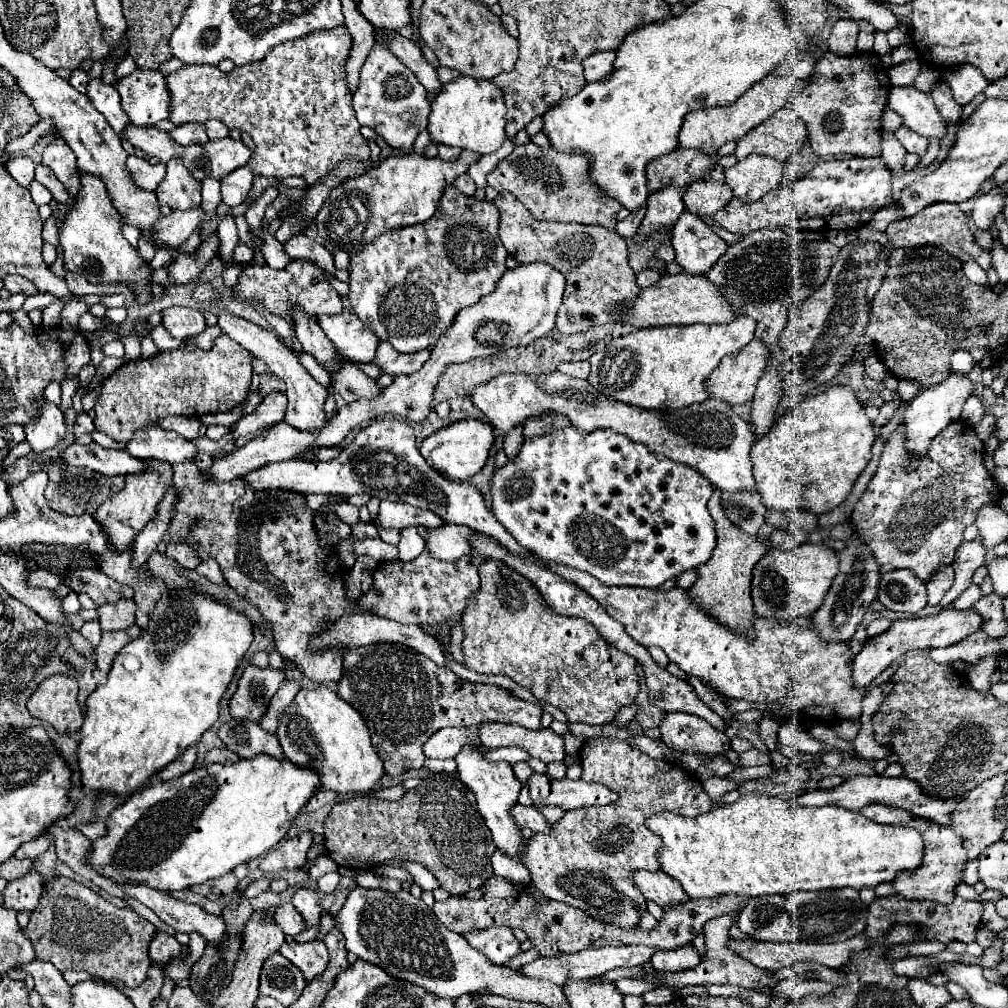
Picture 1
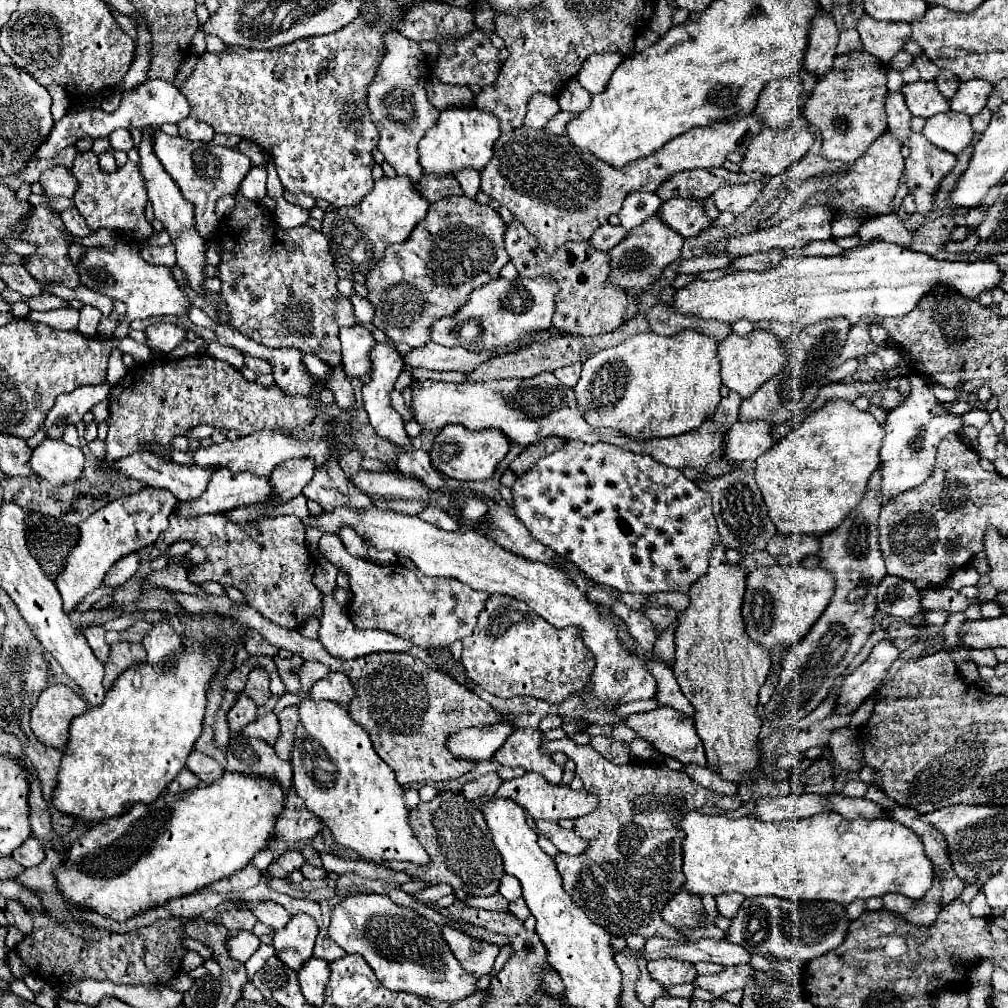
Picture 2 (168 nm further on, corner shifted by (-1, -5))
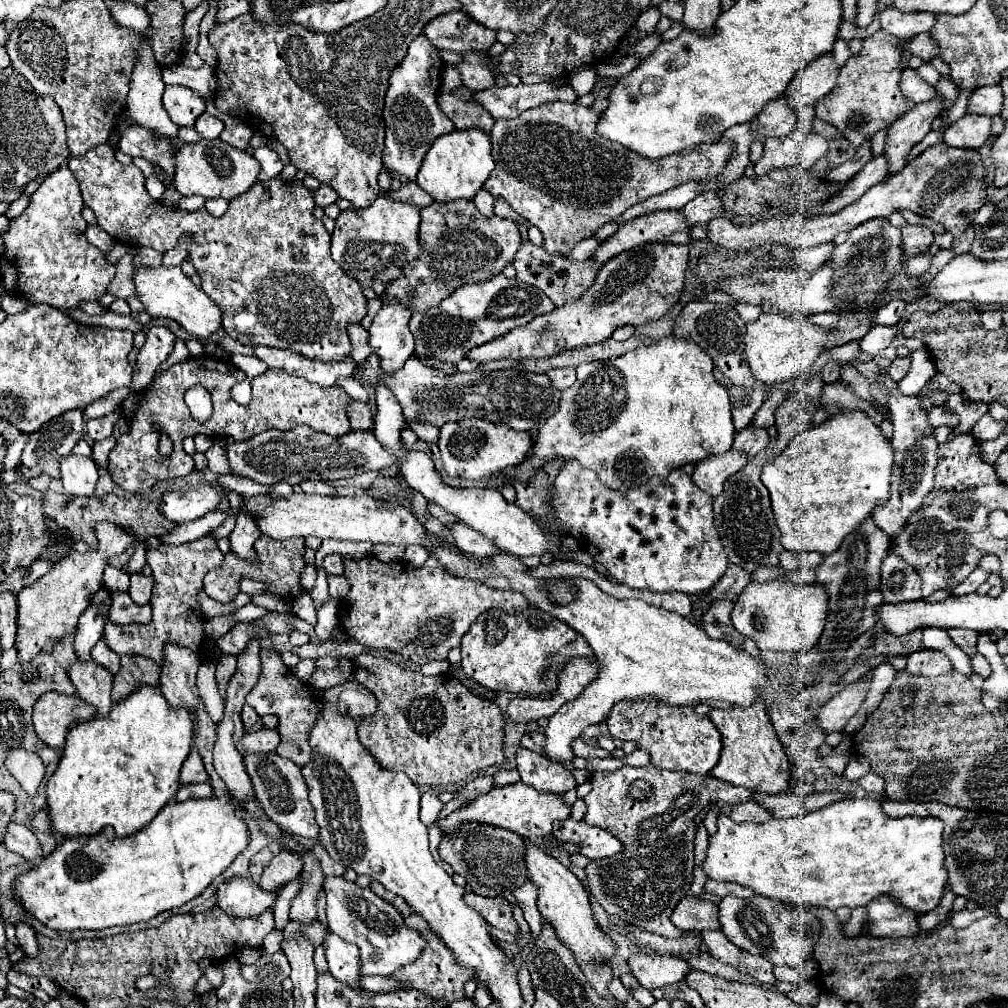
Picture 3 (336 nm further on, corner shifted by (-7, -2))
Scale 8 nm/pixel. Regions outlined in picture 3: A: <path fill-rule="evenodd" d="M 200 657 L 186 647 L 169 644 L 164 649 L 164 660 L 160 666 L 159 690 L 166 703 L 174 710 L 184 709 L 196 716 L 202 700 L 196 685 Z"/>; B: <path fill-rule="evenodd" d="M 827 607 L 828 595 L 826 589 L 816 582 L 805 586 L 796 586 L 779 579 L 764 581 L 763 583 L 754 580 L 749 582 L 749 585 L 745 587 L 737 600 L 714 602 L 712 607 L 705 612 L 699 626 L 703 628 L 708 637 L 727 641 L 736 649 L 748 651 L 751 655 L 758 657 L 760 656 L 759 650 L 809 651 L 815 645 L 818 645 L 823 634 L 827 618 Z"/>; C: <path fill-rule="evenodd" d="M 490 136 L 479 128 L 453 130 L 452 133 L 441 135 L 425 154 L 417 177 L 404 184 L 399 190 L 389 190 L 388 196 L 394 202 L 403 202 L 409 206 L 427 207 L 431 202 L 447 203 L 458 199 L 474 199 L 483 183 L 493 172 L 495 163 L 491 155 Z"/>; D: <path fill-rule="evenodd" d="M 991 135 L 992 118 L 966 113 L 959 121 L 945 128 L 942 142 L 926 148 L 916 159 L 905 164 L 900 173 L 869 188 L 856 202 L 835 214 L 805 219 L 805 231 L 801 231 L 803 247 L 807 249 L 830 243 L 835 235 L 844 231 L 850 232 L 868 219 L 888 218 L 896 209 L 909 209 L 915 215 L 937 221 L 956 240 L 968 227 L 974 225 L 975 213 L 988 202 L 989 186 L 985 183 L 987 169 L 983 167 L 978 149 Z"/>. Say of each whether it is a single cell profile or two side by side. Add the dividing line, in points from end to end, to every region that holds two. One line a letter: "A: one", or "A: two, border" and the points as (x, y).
A: one
B: two, border (735, 601), (730, 611), (732, 625), (740, 634), (751, 639), (759, 649)
C: two, border (415, 180), (416, 184), (433, 201)
D: two, border (942, 142), (953, 147), (975, 148), (977, 150)

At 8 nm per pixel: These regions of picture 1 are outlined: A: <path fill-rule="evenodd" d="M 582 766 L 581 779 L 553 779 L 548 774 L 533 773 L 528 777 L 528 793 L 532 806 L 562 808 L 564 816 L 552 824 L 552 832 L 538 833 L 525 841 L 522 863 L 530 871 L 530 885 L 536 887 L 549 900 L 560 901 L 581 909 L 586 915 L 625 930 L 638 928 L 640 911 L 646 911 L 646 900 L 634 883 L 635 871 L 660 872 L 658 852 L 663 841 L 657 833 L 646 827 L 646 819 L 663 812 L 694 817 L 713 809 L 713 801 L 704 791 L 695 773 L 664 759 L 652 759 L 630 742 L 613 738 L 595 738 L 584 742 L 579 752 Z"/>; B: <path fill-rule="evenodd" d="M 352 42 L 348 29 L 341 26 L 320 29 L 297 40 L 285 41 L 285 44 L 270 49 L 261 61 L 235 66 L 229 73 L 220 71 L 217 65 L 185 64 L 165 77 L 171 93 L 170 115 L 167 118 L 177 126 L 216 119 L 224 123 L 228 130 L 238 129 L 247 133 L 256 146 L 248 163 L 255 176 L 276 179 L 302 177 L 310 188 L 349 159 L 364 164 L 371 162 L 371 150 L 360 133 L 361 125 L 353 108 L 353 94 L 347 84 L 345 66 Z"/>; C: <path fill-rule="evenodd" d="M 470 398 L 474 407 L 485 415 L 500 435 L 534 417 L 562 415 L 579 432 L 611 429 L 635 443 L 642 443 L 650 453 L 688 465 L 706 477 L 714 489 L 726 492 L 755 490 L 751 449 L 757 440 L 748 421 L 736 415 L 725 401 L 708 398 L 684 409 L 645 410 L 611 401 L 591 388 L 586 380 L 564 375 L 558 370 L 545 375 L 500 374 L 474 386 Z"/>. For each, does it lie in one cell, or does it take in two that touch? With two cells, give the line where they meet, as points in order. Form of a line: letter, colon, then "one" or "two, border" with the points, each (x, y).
A: two, border (581, 779), (601, 782), (617, 796), (605, 805), (591, 805), (564, 812)
B: one
C: one

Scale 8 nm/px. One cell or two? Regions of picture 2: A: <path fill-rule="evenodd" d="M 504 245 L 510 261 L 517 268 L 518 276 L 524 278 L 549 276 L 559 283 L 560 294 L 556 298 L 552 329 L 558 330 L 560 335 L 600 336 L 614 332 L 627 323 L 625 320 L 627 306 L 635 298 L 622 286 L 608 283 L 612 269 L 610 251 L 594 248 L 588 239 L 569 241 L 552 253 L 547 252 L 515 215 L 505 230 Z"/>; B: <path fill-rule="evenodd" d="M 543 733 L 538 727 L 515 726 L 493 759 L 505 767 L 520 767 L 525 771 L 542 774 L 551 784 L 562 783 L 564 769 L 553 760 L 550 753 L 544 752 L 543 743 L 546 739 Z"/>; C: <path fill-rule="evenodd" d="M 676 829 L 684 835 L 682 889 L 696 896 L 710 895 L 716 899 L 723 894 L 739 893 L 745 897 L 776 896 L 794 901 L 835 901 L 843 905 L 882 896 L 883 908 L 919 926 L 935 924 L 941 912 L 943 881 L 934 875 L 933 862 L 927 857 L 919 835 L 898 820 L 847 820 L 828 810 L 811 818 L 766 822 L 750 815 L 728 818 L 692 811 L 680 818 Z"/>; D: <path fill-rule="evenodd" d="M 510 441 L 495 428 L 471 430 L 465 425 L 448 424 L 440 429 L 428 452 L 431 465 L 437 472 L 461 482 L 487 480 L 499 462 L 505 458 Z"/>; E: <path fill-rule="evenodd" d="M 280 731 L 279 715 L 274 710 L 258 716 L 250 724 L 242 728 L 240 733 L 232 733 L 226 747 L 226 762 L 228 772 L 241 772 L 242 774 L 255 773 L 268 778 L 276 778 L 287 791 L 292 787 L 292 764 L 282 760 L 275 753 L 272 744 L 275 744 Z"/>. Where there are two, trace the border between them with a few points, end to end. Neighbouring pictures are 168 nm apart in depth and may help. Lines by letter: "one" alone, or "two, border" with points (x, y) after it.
A: one
B: one
C: two, border (934, 875), (931, 886), (917, 900), (895, 892), (889, 892), (882, 896)
D: one
E: two, border (240, 732), (245, 736), (256, 737), (271, 744)

